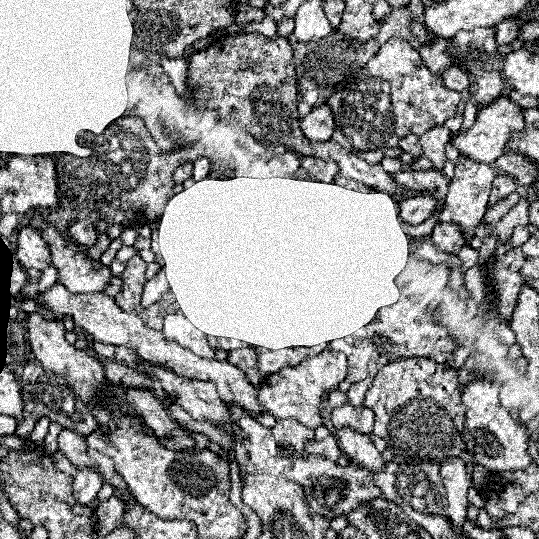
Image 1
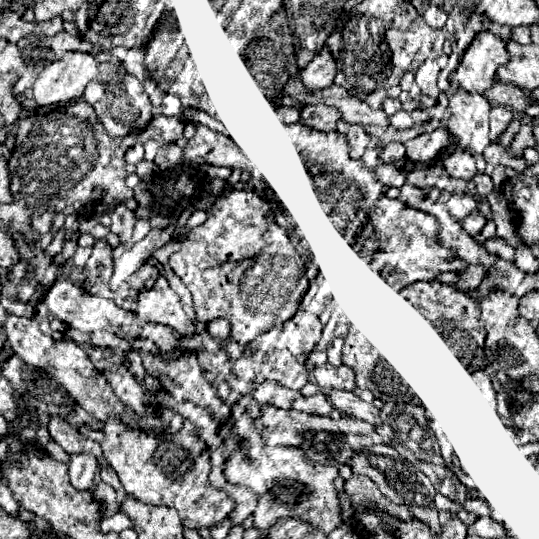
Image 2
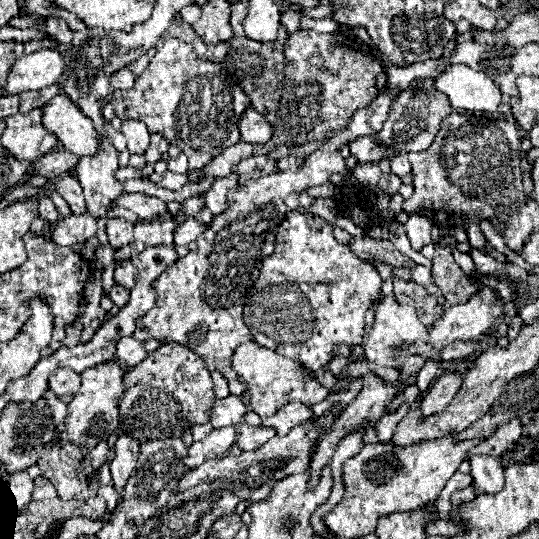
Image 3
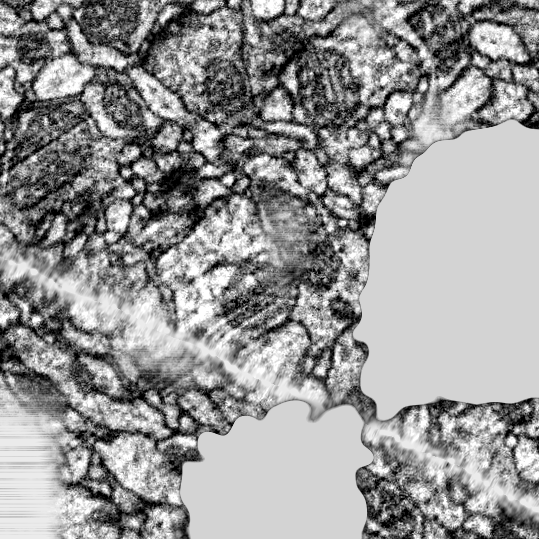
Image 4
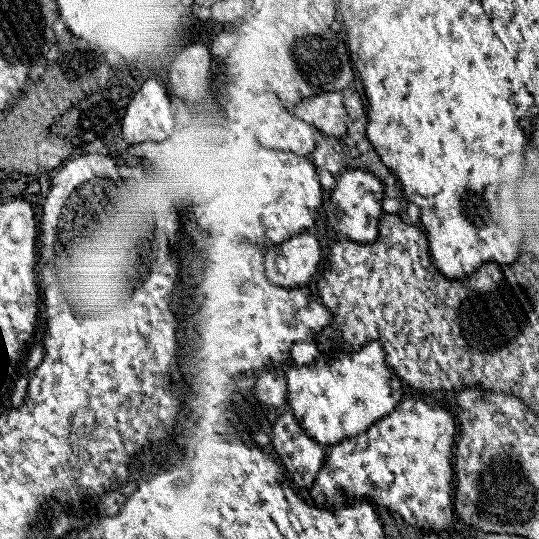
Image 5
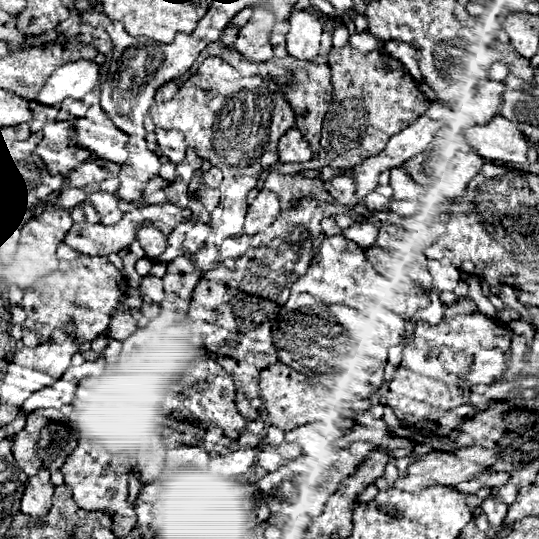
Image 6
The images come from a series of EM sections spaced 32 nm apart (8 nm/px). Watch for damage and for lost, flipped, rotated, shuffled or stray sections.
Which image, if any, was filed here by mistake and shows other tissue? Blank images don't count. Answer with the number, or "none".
5

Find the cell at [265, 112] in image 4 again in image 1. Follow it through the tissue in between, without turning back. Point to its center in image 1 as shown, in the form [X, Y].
[318, 127]

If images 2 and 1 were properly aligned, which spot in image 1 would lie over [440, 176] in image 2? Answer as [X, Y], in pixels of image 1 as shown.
[427, 244]

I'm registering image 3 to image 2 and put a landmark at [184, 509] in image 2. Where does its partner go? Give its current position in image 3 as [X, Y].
[371, 516]

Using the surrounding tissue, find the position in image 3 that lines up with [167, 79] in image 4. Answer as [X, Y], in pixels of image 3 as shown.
[363, 97]

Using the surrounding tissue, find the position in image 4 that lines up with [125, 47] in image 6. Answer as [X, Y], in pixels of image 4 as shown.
[446, 8]

